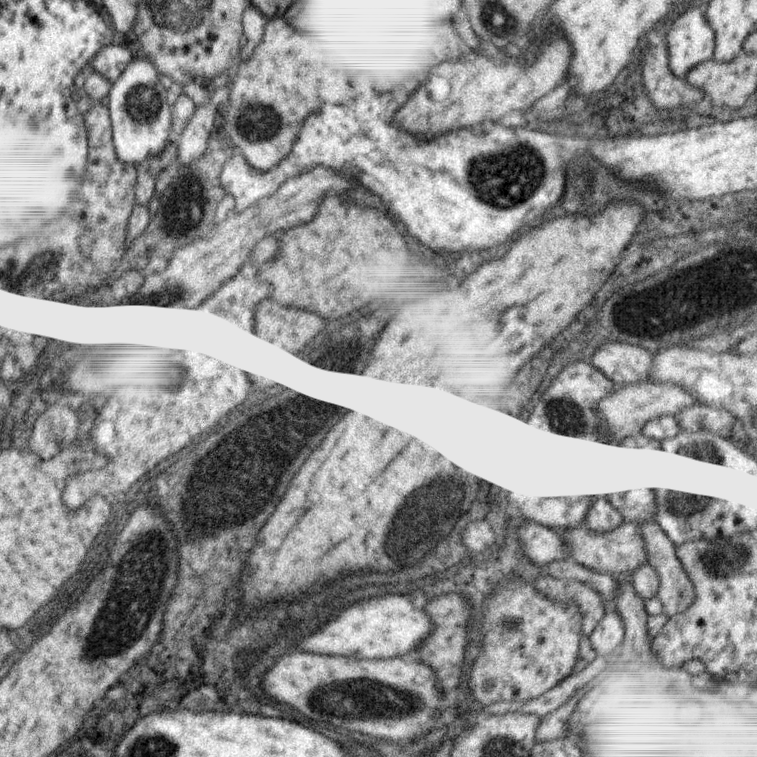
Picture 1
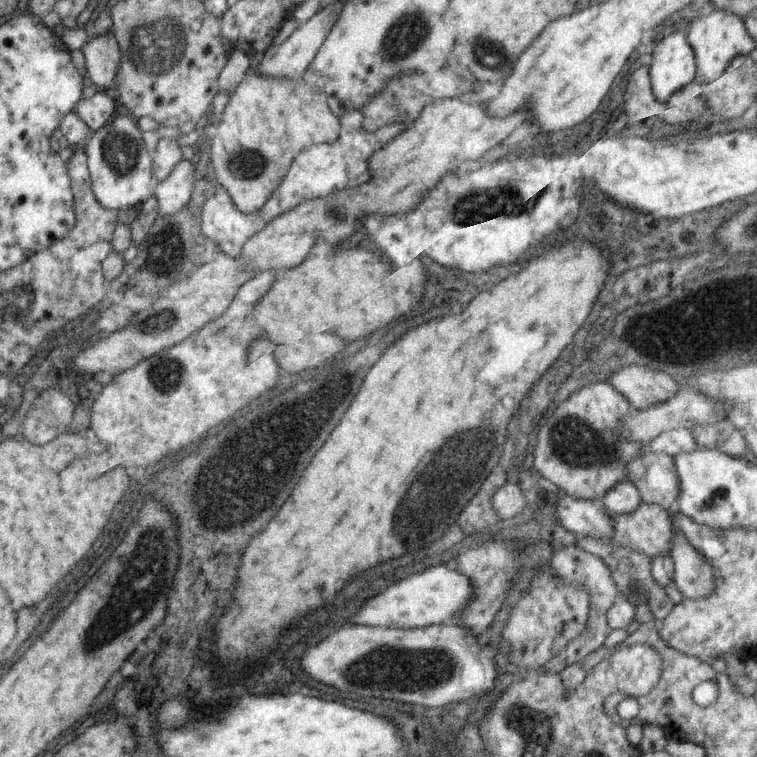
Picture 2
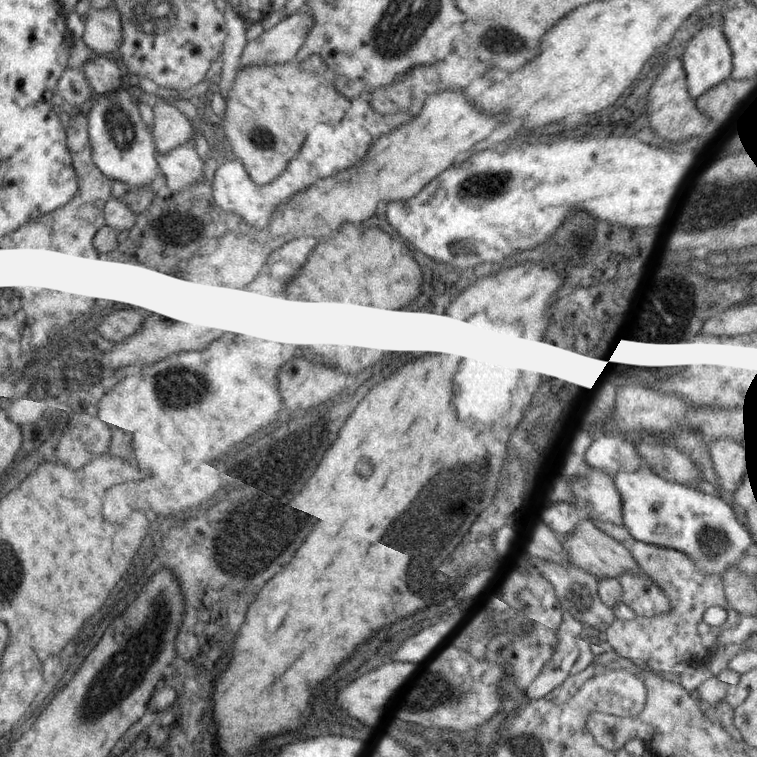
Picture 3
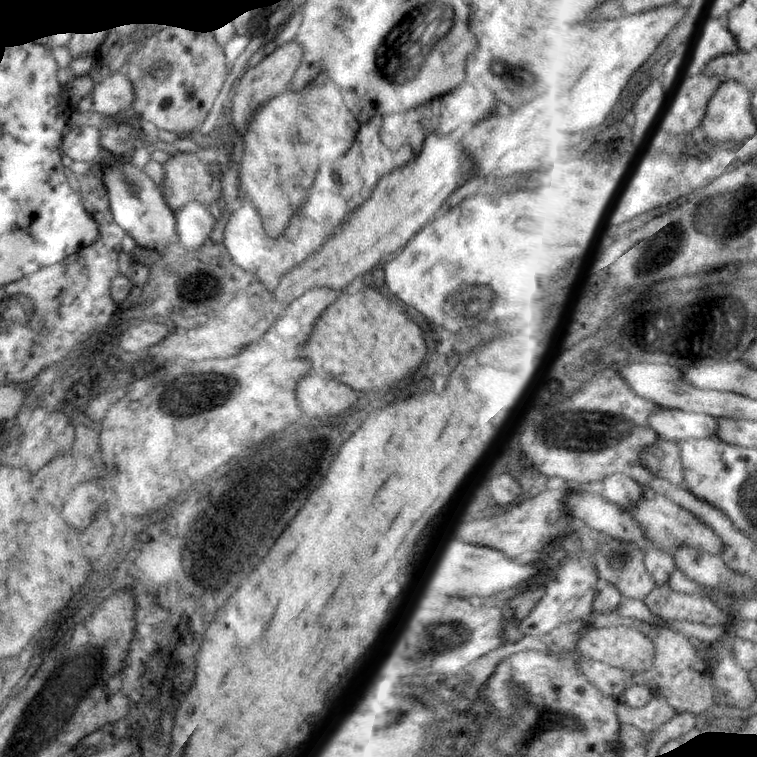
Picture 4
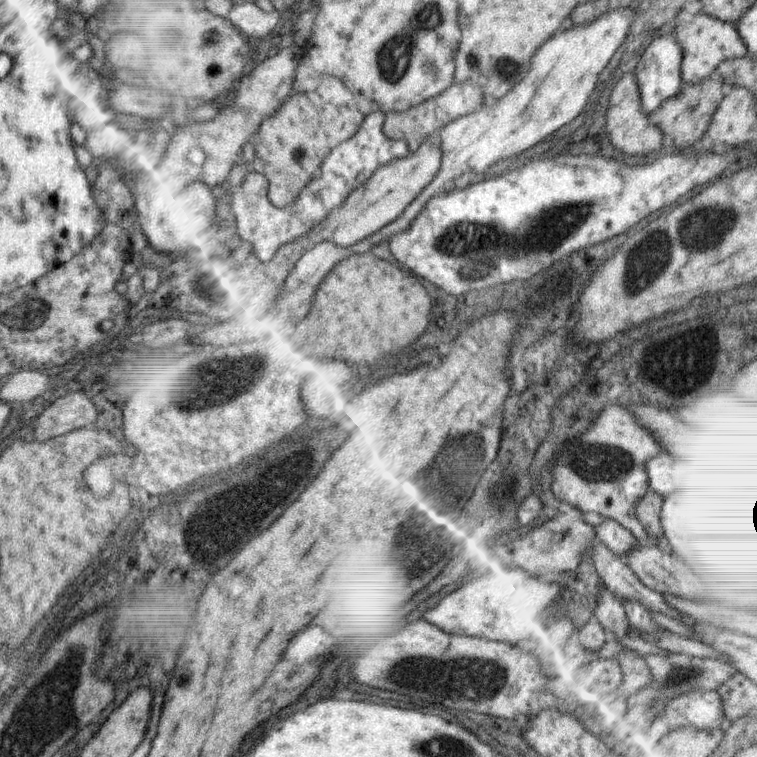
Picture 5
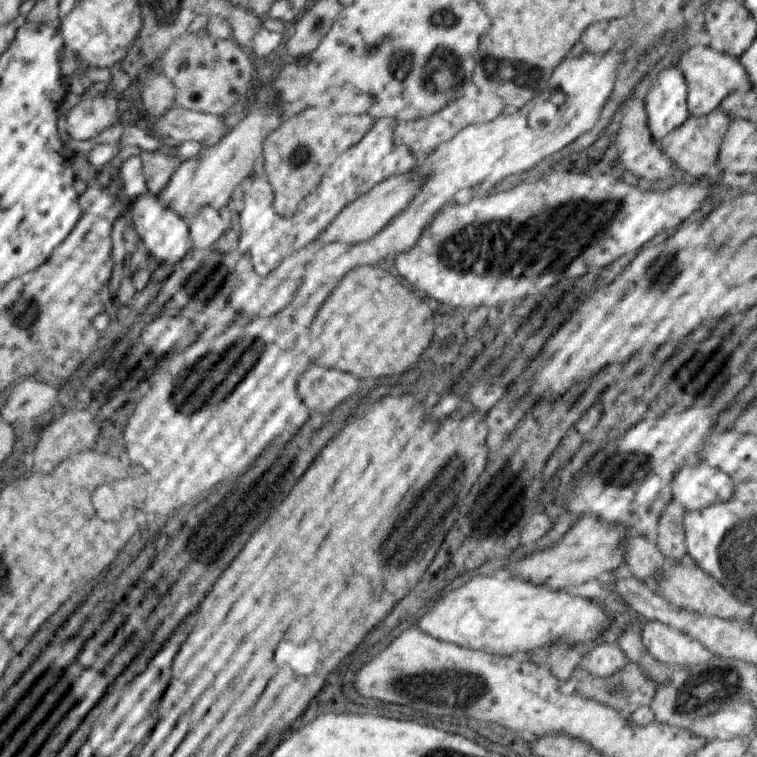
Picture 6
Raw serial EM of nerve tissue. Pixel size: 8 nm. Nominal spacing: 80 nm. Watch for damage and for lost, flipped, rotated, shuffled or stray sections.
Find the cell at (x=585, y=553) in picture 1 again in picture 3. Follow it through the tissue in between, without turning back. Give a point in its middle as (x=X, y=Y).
(x=593, y=551)

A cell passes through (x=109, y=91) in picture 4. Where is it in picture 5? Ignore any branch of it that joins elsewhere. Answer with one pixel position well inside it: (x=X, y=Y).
(x=126, y=51)

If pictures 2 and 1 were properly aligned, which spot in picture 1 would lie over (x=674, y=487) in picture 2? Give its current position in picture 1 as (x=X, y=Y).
(x=658, y=511)

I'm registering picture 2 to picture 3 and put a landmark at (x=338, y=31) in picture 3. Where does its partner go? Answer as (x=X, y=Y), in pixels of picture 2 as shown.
(x=340, y=52)

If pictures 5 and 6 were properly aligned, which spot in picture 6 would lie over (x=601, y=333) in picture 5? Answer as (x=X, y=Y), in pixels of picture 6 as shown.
(x=616, y=342)

